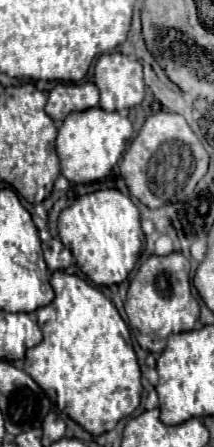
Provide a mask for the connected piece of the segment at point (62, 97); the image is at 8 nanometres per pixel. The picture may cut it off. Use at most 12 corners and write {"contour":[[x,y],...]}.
{"contour":[[59,83],[45,111],[63,121],[99,103],[95,83]]}

